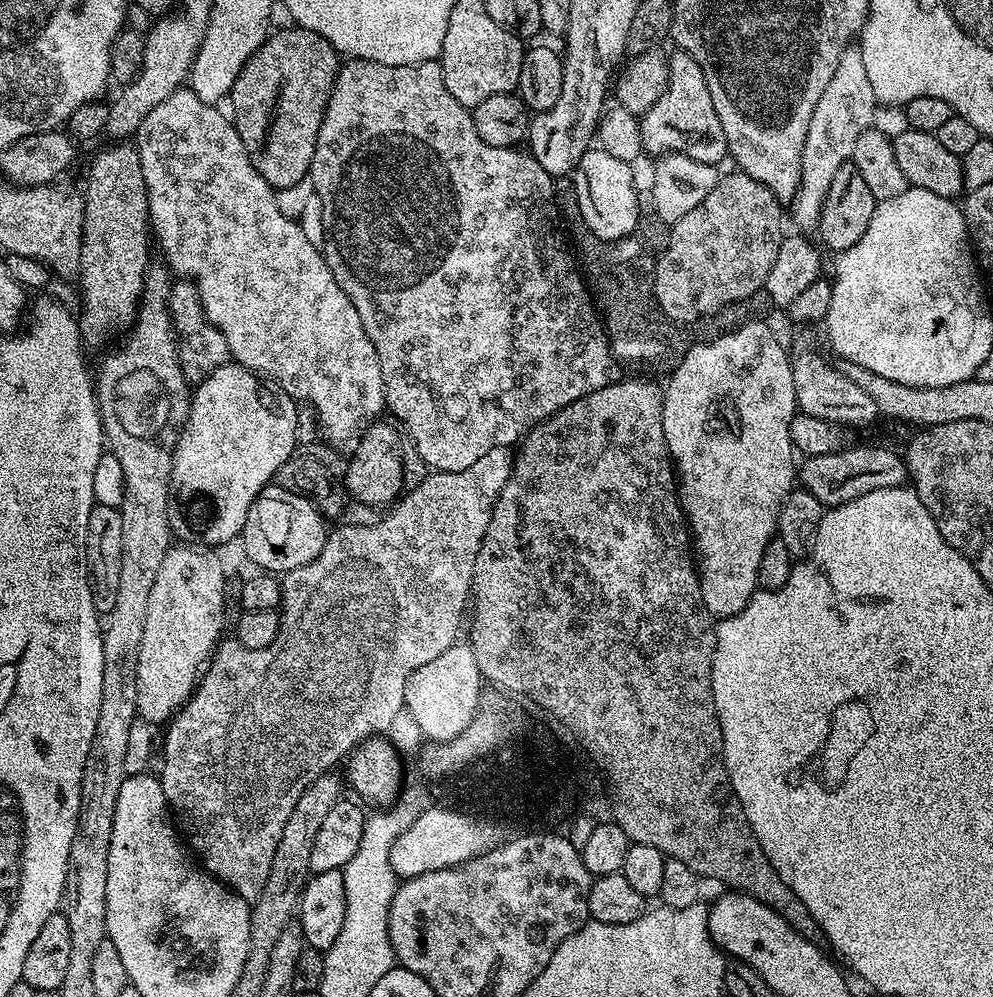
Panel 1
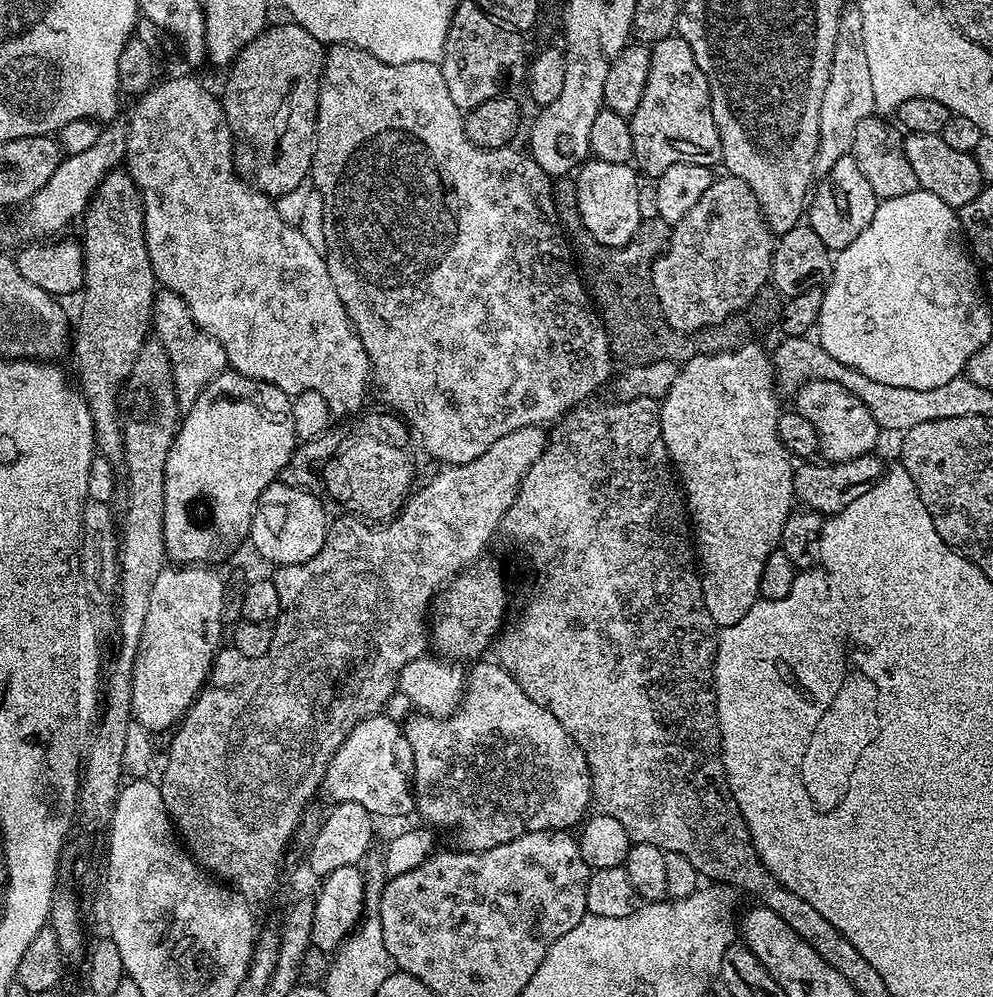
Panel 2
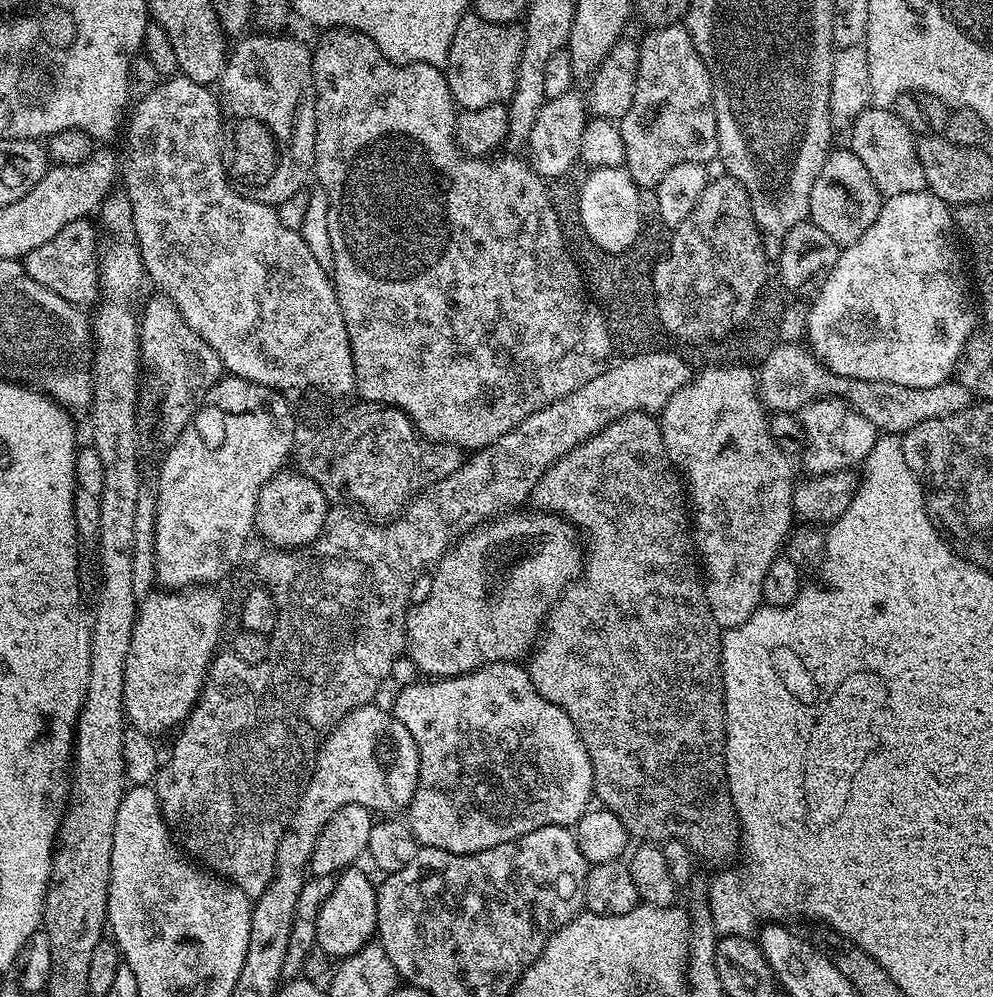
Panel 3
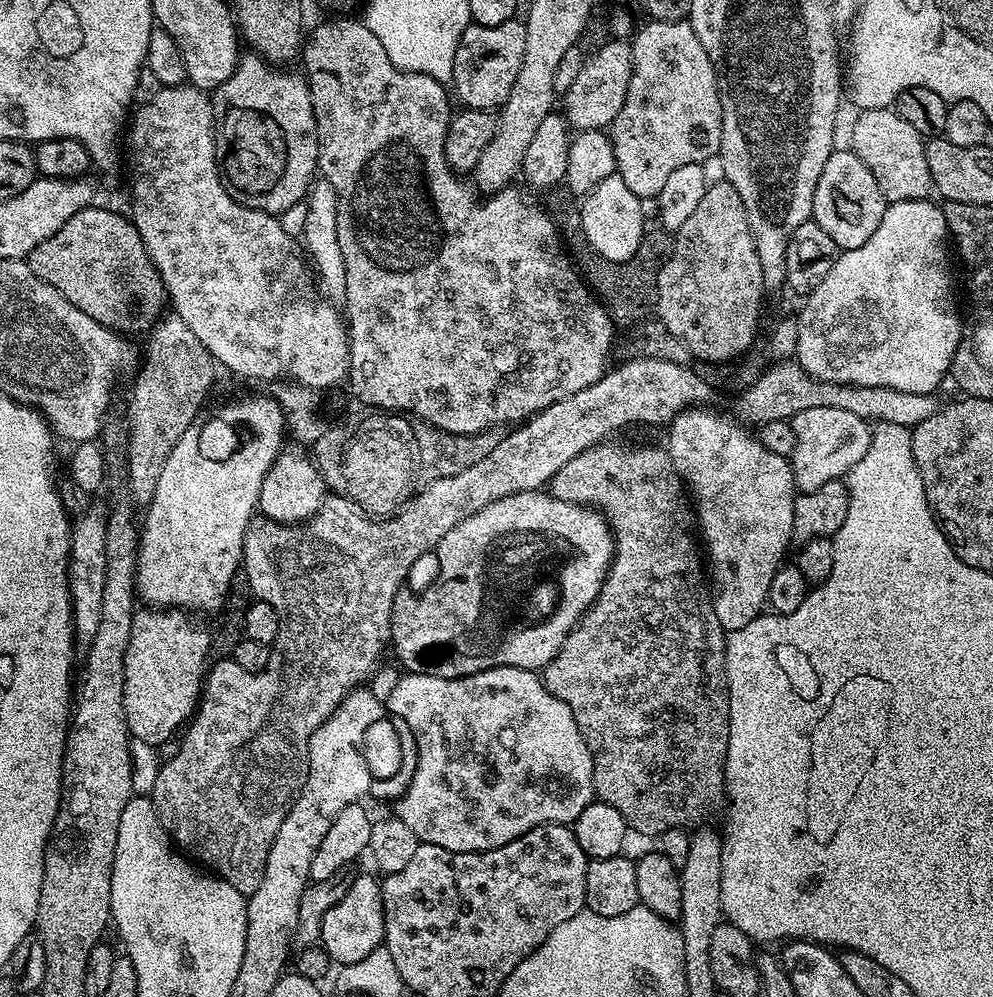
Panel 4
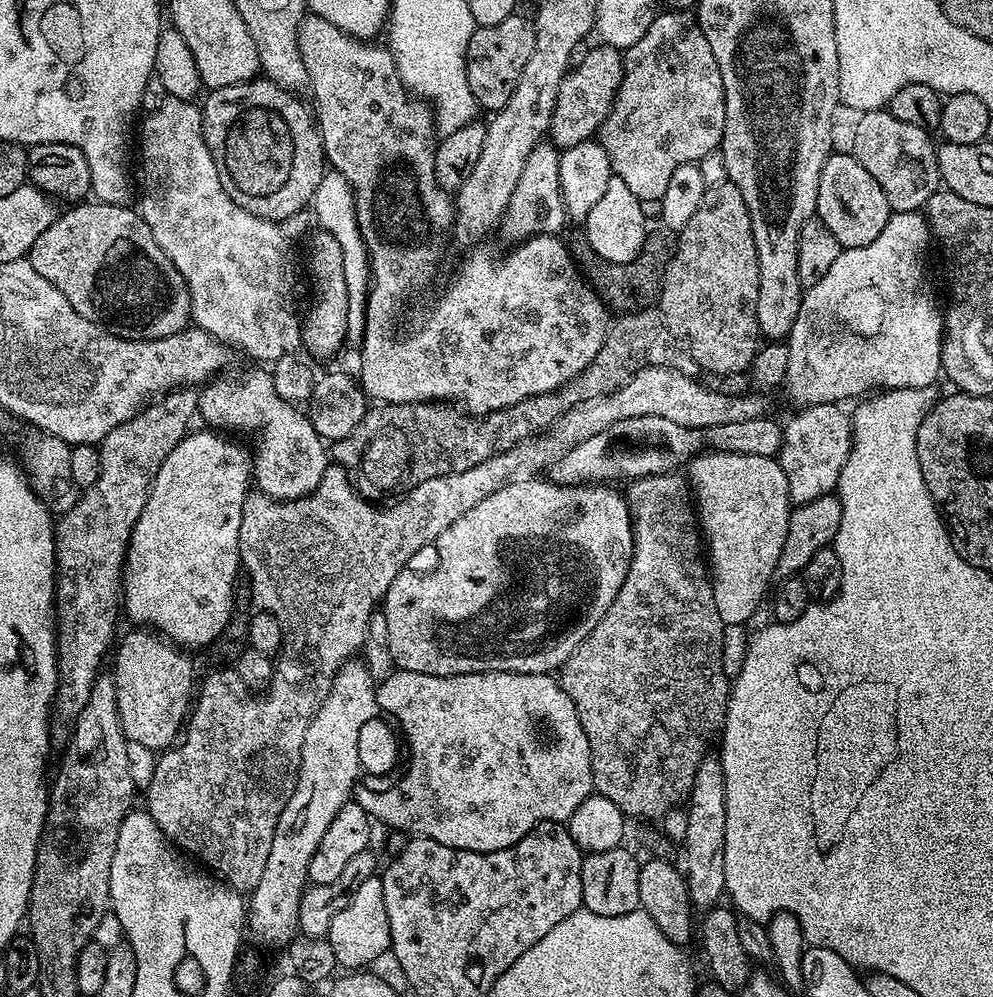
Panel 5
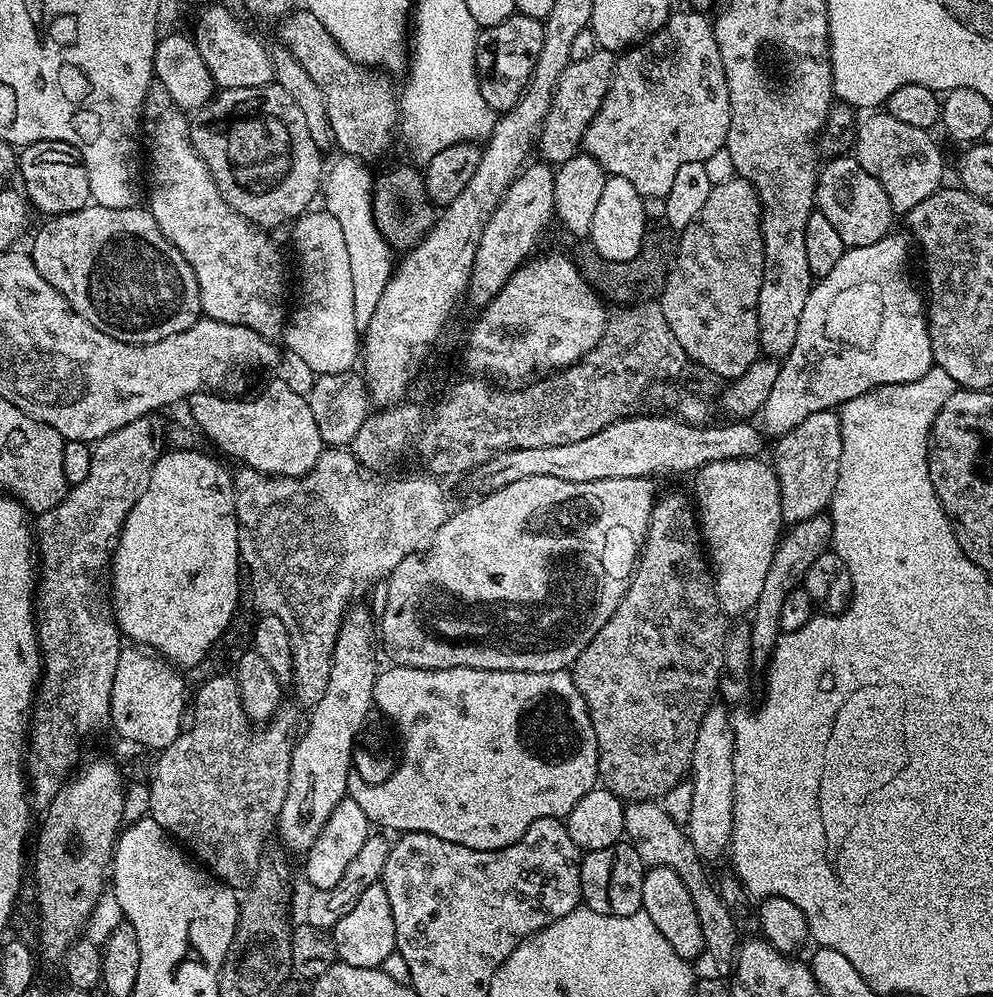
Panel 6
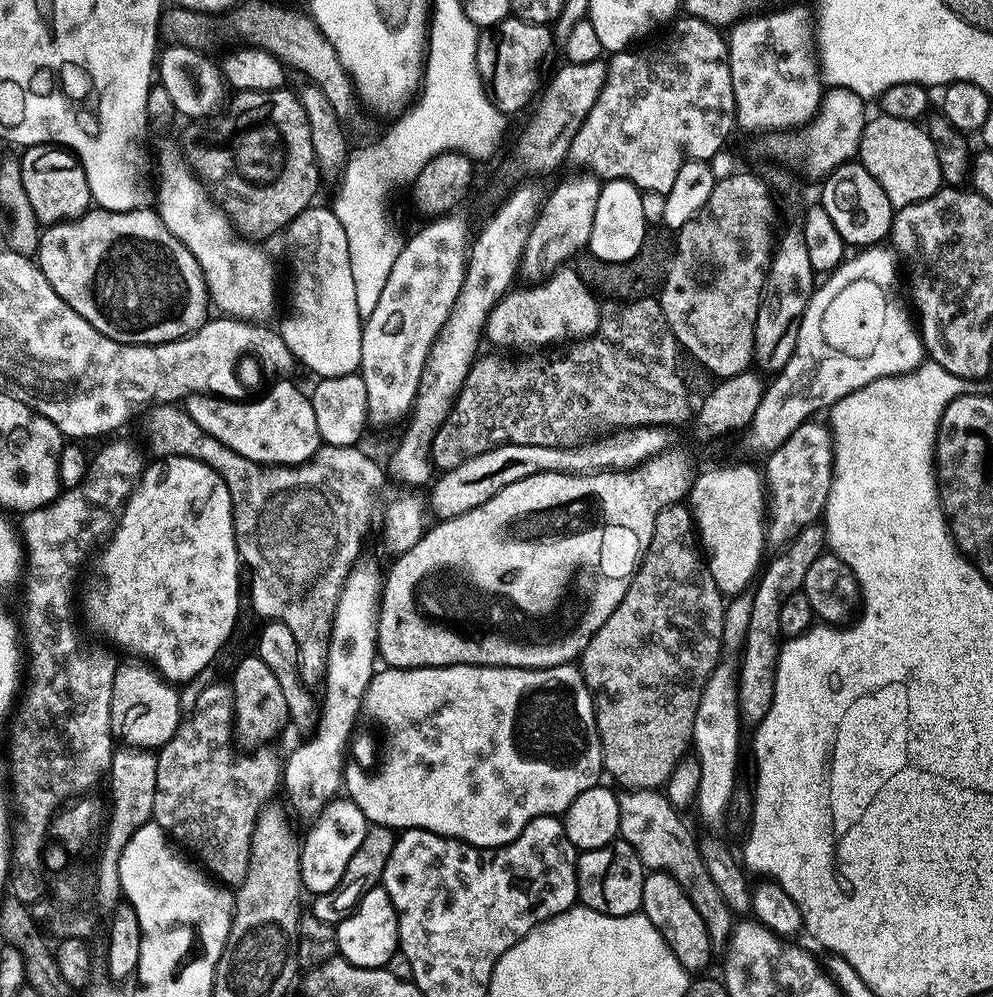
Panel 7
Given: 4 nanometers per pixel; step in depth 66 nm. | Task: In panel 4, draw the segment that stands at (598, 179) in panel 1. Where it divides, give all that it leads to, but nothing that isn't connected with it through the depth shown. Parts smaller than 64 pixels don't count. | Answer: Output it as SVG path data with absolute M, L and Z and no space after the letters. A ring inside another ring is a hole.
M614 174L583 197L579 205L582 230L586 230L586 238L602 258L610 258L610 262L626 262L638 250L646 231L646 222L642 218L640 197L622 182L619 174Z

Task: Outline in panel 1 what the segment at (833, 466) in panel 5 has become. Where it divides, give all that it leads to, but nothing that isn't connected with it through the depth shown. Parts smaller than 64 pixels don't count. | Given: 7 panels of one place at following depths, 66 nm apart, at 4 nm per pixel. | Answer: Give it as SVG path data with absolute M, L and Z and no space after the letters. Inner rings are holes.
M804 348L792 356L792 377L794 378L794 394L796 406L800 412L814 414L814 418L824 418L826 422L834 422L845 429L864 428L878 420L874 406L874 398L856 386L840 372L835 363L831 364L820 352L812 348Z

